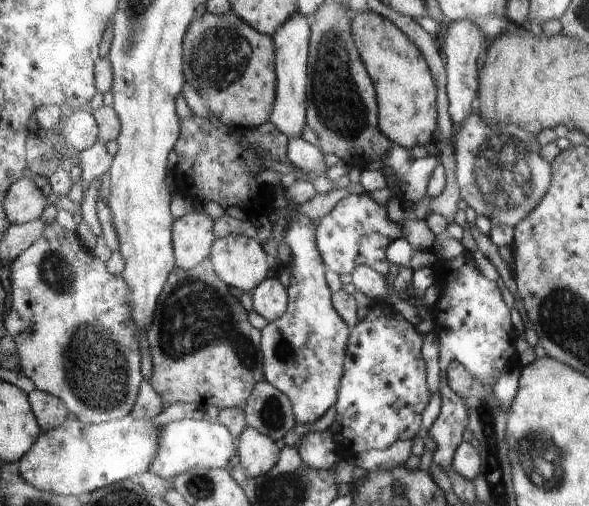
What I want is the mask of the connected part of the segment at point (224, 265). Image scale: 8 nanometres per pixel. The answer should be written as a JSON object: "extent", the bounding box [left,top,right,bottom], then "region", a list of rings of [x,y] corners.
{"extent":[210,235,269,292],"region":[[[227,235],[214,242],[210,259],[215,274],[227,286],[252,292],[269,276],[267,254],[259,242],[246,236]]]}

